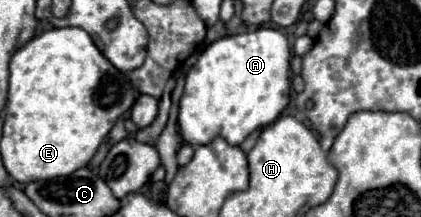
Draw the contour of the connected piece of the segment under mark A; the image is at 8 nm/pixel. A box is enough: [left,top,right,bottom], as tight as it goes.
[178,28,290,146]

